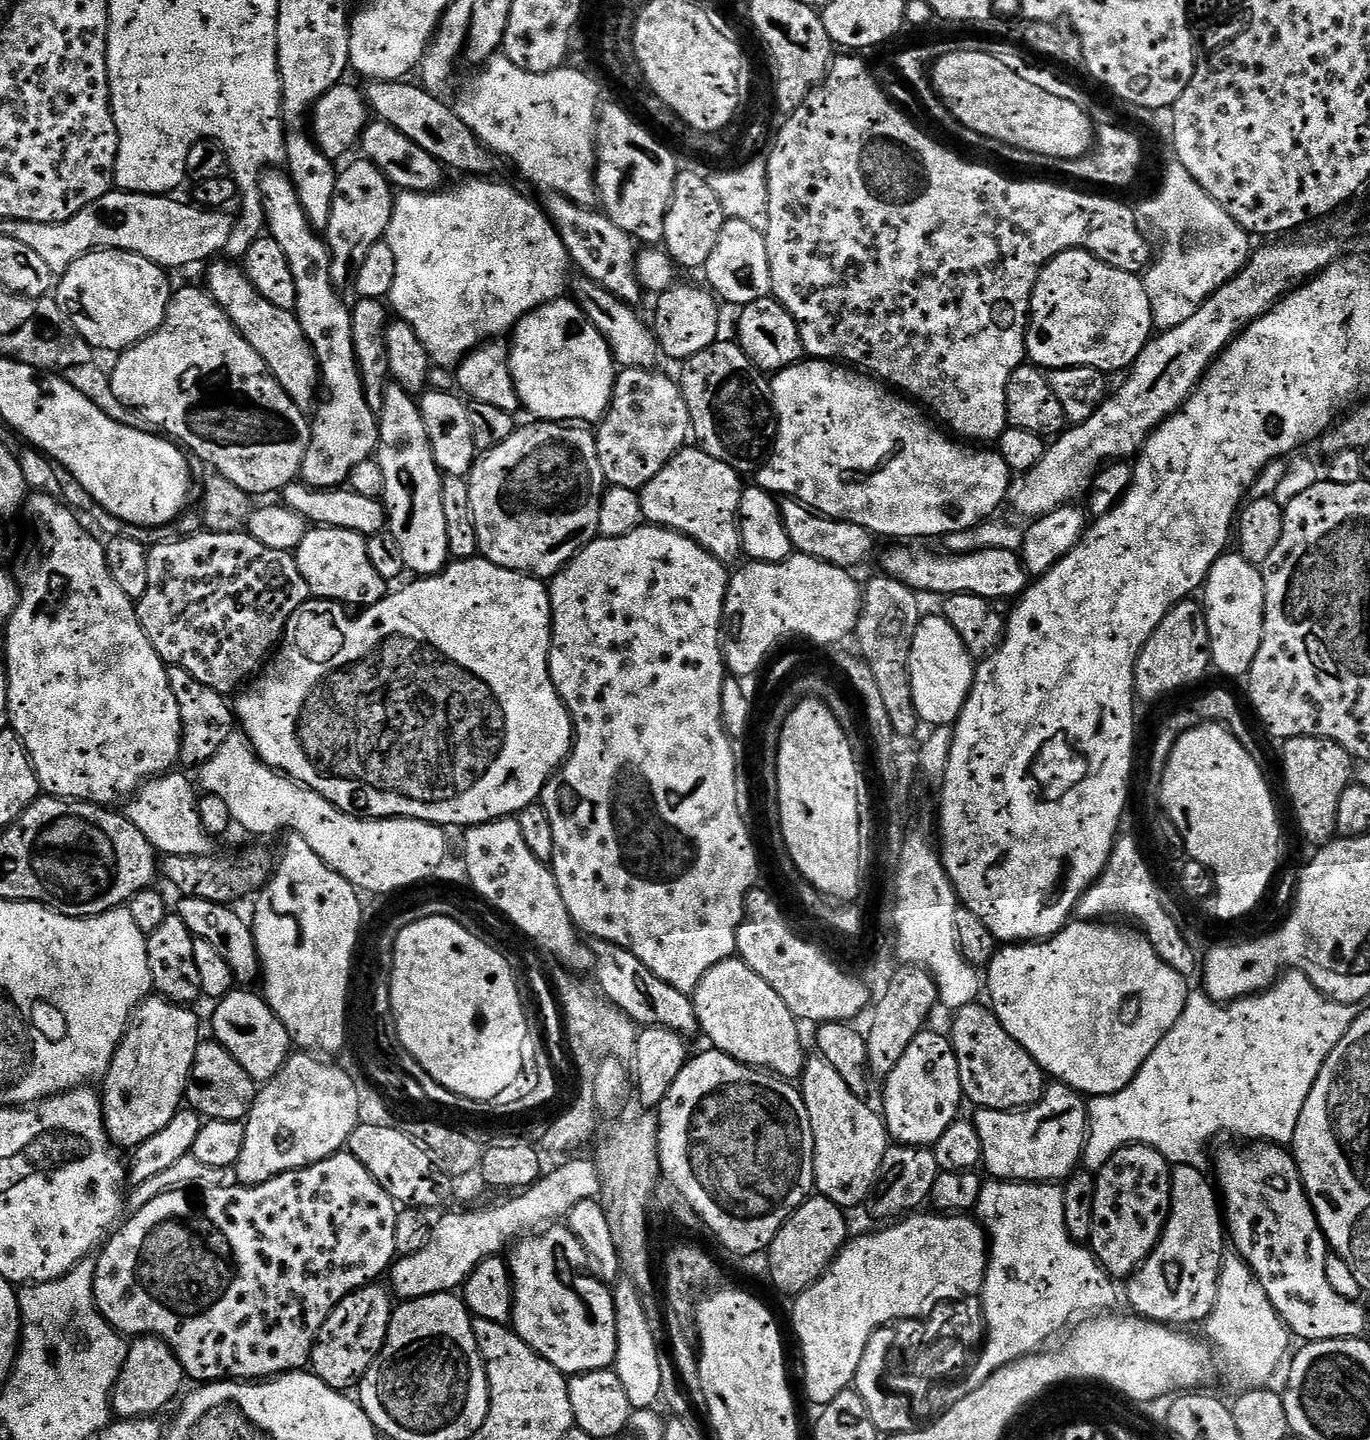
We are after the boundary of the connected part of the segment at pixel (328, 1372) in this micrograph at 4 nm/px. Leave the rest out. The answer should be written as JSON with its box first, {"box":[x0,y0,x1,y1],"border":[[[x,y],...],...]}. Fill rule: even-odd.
{"box":[311,1282,394,1393],"border":[[[373,1282],[348,1295],[330,1314],[330,1318],[326,1318],[316,1345],[312,1348],[311,1371],[324,1380],[326,1386],[338,1392],[347,1393],[355,1389],[372,1369],[372,1363],[380,1357],[384,1348],[392,1321],[394,1300],[389,1289],[385,1285],[384,1289],[382,1285]]]}

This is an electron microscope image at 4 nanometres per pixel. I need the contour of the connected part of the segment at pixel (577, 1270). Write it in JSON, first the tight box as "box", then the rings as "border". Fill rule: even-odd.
{"box":[510,1226,616,1374],"border":[[[549,1226],[523,1237],[511,1252],[514,1299],[510,1324],[516,1335],[559,1372],[579,1374],[611,1369],[616,1362],[613,1289],[590,1271],[588,1251],[571,1229]]]}

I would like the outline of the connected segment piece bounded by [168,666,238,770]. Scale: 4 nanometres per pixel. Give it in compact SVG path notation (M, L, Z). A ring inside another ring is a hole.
M175 666L169 667L168 681L170 690L174 690L174 698L178 702L178 714L182 722L179 763L185 764L183 765L185 769L196 770L218 753L226 738L234 735L234 729L238 724L234 708L231 703L227 704L224 701L227 700L225 693L210 690L210 686L202 686L202 682L198 682L198 678L194 678L194 674L186 670Z

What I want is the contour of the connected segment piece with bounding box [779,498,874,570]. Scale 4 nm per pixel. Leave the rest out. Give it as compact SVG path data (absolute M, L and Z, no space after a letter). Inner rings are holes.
M784 498L779 501L779 505L786 534L790 534L790 542L799 555L818 558L827 564L849 570L856 570L859 564L864 564L871 558L874 536L867 528L851 524L849 520L836 520L832 516L813 512L801 500Z

